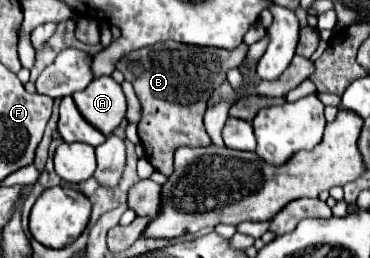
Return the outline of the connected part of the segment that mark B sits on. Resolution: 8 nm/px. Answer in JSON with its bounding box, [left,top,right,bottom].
[116,43,248,177]

